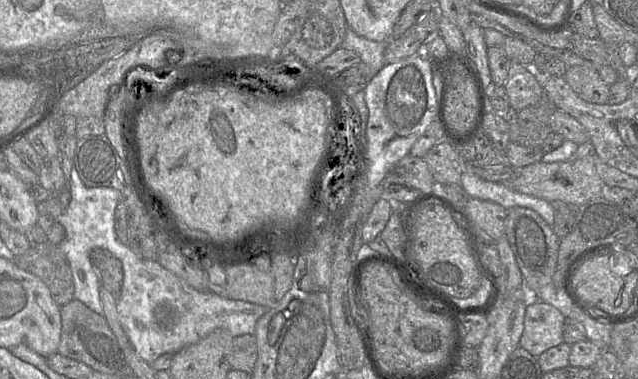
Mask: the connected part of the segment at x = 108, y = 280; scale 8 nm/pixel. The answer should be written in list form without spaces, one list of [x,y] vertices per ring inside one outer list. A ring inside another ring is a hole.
[[[103,248],[95,249],[96,256],[91,252],[91,264],[99,282],[101,282],[115,297],[119,298],[122,288],[122,264],[110,251]]]

